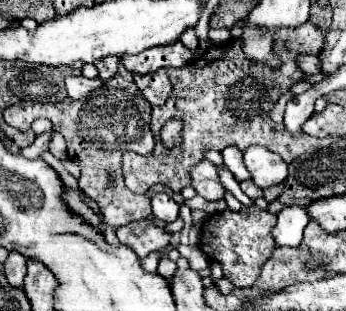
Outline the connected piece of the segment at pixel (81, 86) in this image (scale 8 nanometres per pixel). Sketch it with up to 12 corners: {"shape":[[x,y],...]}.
{"shape":[[66,77],[66,91],[82,99],[98,89],[102,81],[86,77]]}

